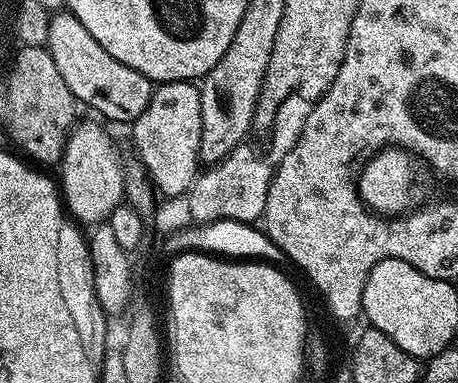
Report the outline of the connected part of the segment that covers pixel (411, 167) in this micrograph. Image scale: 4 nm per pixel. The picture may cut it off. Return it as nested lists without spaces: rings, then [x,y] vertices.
[[[390,145],[376,151],[365,162],[365,167],[357,177],[357,192],[369,210],[382,217],[401,217],[416,211],[430,198],[433,179],[428,166],[422,163],[412,151],[400,145]]]

